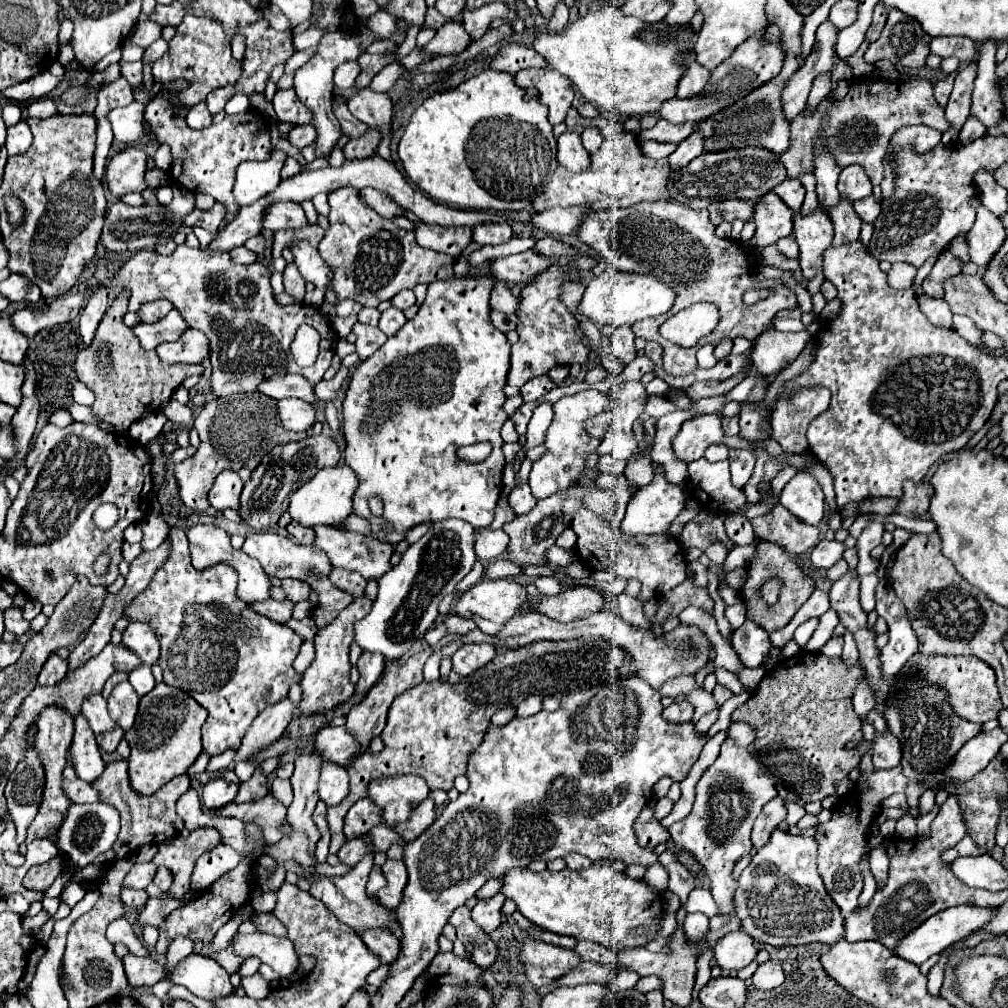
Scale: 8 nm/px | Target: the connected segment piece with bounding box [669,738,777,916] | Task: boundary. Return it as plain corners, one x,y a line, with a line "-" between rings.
731,738
721,744
721,754
713,766
705,770
697,782
695,804
687,818
675,822
669,834
675,846
689,850
711,878
711,894
719,906
721,916
735,914
737,880
731,876
737,860
751,852
751,828
761,808
777,796
773,780
765,774
759,756
749,748
739,748

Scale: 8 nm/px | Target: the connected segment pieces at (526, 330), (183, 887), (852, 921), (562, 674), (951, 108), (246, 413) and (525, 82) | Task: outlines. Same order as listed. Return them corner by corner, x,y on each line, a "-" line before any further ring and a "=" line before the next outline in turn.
545,236
541,240
537,240
535,244
535,252
543,254
543,256
555,256
555,260
563,254
571,254
569,266
573,268
573,274
561,274
557,262
543,274
537,276
537,280
533,284
527,284
521,292
521,306
519,306
519,324
517,324
517,334
519,340
511,346
511,370
507,376
507,384
509,386
523,386
527,380
547,374
551,368
561,366
561,364
585,364
589,358
589,348
583,342
583,336
577,328
577,320
575,316
569,314
569,310
561,304
559,300
559,288
563,282
573,280
577,274
577,268
573,264
573,260
577,256
581,256
581,252
573,250
569,244
553,238
553,236
=
199,828
189,834
189,838
173,836
159,844
159,852
155,854
155,866
165,866
173,874
173,884
169,894
175,900
181,900
185,892
189,892
189,878
195,866
195,860
211,850
213,846
221,844
221,836
213,828
=
949,796
935,820
931,822
931,834
927,838
913,838
913,840
897,840
897,838
883,838
881,834
875,834
871,840
871,846
883,844
885,852
889,856
889,880
883,888
879,888
871,900
871,904
863,910
855,910
845,918
847,936
849,942
859,940
875,940
893,950
897,942
909,934
913,928
923,924
933,914
959,906
959,904
973,904
973,906
999,906
1007,900
1003,892
987,892
987,890
975,890
965,886
957,880
957,876
951,872
951,866
941,860
941,852
947,848
953,848
963,836
965,836
965,822
961,808
957,804
955,796
=
603,638
535,642
523,648
499,652
495,660
491,660
491,664
485,664
483,668
479,668
479,672
461,678
457,684
441,680
421,682
419,686
399,694
391,704
391,712
387,714
387,726
381,732
381,740
385,744
383,750
379,754
363,752
353,764
347,766
351,792
337,808
327,810
327,822
331,830
329,852
335,854
345,842
343,818
357,800
367,796
367,784
371,780
379,776
415,774
421,776
431,790
451,790
455,776
465,774
467,760
471,752
483,742
489,718
497,710
517,706
533,694
539,694
541,698
563,698
571,690
587,690
587,680
589,688
599,686
603,684
603,668
605,684
635,674
629,656
613,648
=
975,60
967,64
955,78
955,88
949,96
949,104
945,108
947,122
951,124
953,130
961,130
965,120
971,114
971,88
975,80
=
261,392
217,398
203,406
193,426
199,432
201,444
195,456
183,460
181,464
175,464
174,476
182,502
194,512
204,512
210,507
208,493
219,472
223,472
225,468
239,470
241,466
253,470
273,446
303,438
301,434
289,432
281,426
281,420
277,416
277,402
269,396
263,396
=
527,68
519,70
515,76
519,88
535,88
539,92
541,104
549,110
549,122
561,124
573,100
573,88
567,76
555,72
553,68

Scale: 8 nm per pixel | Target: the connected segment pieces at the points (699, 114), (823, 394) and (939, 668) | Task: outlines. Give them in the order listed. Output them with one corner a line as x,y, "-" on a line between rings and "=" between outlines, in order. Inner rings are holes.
763,32
751,36
747,40
747,44
743,42
729,60
725,60
723,64
719,64
719,68
715,68
711,72
711,78
707,82
707,88
703,92
699,92
699,96
693,98
671,98
663,104
663,108
659,108
659,116
665,118
671,124
681,124
681,122
699,122
699,120
707,120
709,116
717,114
721,108
729,108
731,104
735,104
737,100
741,100
741,96
747,96
749,92
753,92
755,88
767,84
767,80
773,80
775,76
779,76
783,68
783,48
781,44
769,44
763,38
=
805,388
797,396
779,398
771,414
771,438
781,444
785,452
805,452
805,432
811,420
829,406
829,392
825,388
=
917,652
909,662
919,664
919,668
923,668
921,672
925,672
931,682
941,682
941,686
949,694
949,702
953,710
965,720
983,724
987,720
997,718
999,710
1003,708
999,700
993,668
975,656
967,656
967,658
965,656
957,656
957,658
955,656
923,656

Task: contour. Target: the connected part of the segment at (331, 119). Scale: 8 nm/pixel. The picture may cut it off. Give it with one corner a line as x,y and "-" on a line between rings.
405,20
397,22
397,32
391,34
389,38
381,38
381,36
371,36
371,32
367,32
365,28
357,28
351,32
327,32
321,42
319,42
319,50
317,54
295,72
295,92
299,96
299,100
313,112
313,126
317,130
317,140
315,140
315,156
329,156
331,150
335,148
335,144
341,138
341,126
337,122
337,118
331,112
331,88
333,88
333,72
339,64
347,62
347,60
357,60
357,56
361,54
361,50
365,48
365,44
373,44
377,40
393,40
397,46
403,44
405,40
405,32
407,32
409,24

